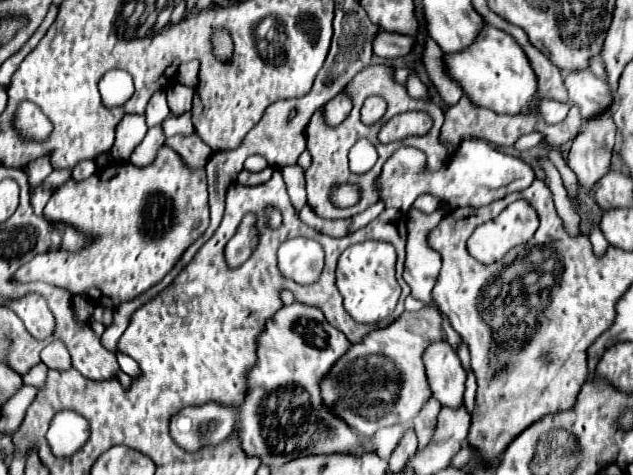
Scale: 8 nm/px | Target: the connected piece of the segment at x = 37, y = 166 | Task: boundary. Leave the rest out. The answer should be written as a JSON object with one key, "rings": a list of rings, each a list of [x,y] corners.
{"rings":[[[39,157],[39,159],[35,159],[35,161],[31,161],[31,165],[29,165],[29,181],[33,183],[33,185],[39,185],[49,173],[51,173],[53,169],[51,169],[51,157]]]}

